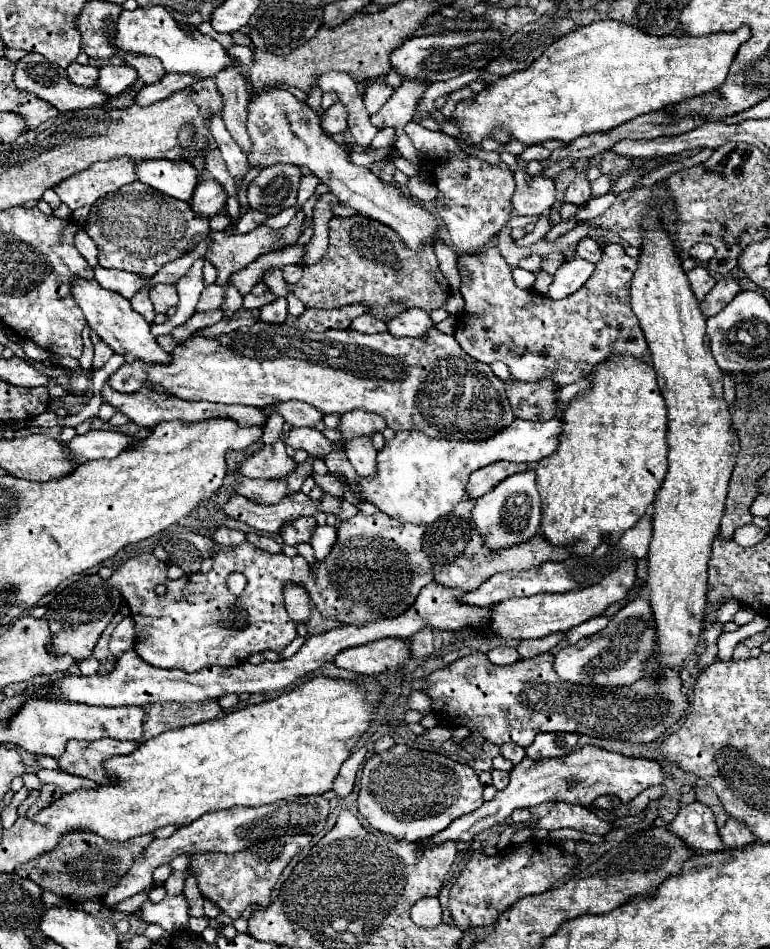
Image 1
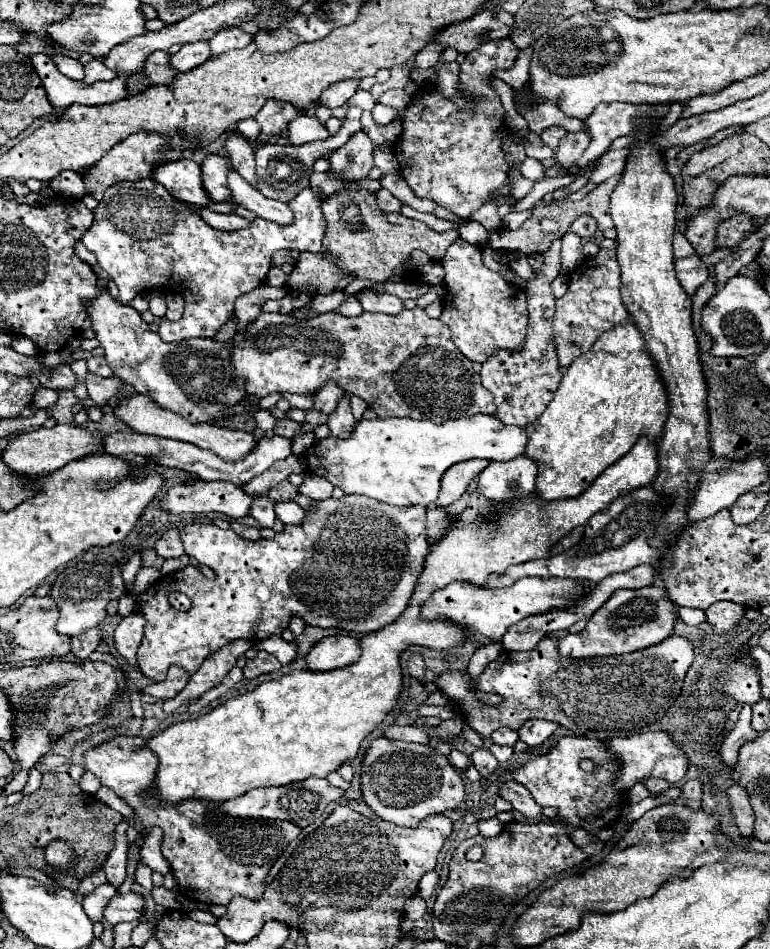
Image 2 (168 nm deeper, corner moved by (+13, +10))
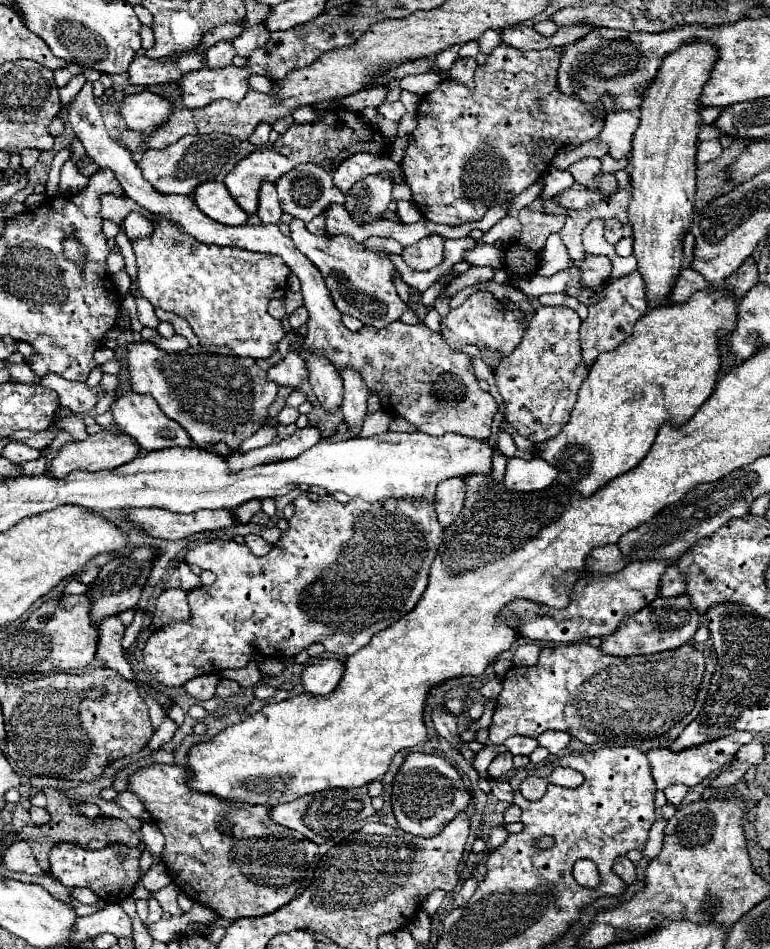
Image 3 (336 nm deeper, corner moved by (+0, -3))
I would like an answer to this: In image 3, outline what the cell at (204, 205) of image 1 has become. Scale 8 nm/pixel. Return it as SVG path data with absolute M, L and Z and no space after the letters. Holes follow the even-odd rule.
M336 105L336 109L330 109L322 115L322 119L312 123L292 123L290 129L278 137L278 141L272 147L260 147L254 153L250 153L246 159L242 159L224 179L230 195L238 201L238 205L244 207L246 213L258 211L258 191L264 181L276 183L284 173L290 169L302 165L302 163L314 163L324 167L326 171L334 171L344 159L356 155L356 153L370 153L376 157L386 157L390 151L390 141L380 135L380 131L366 123L360 113L354 113L342 105Z

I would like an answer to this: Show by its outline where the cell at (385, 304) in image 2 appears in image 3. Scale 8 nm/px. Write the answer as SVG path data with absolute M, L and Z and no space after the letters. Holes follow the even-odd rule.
M292 219L290 223L294 245L320 269L326 287L334 299L334 305L340 313L352 315L370 327L386 327L396 321L404 311L404 303L394 287L394 263L390 261L390 253L370 251L362 243L356 243L348 235L336 237L316 237L312 235L304 221Z

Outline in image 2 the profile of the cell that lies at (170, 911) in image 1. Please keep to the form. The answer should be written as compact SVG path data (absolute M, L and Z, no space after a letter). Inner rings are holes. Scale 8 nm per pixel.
M137 892L127 894L115 894L107 908L105 908L105 920L111 924L119 922L137 922L145 914L145 896Z

